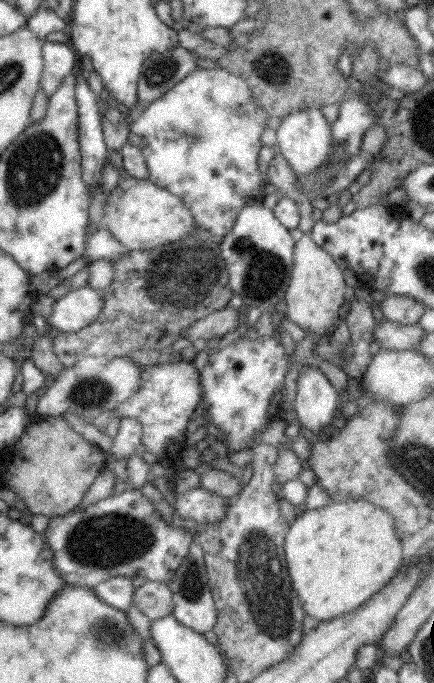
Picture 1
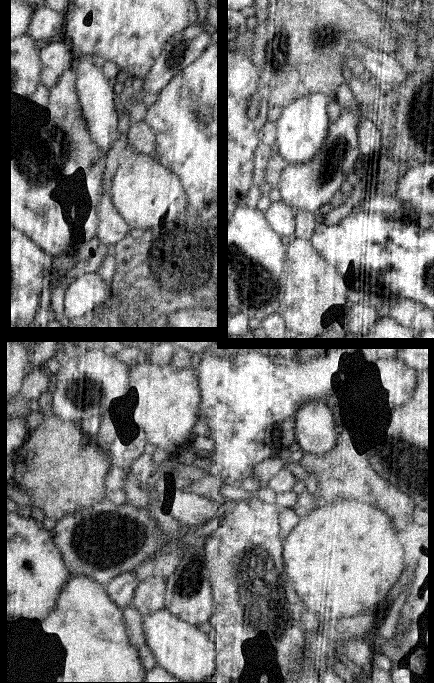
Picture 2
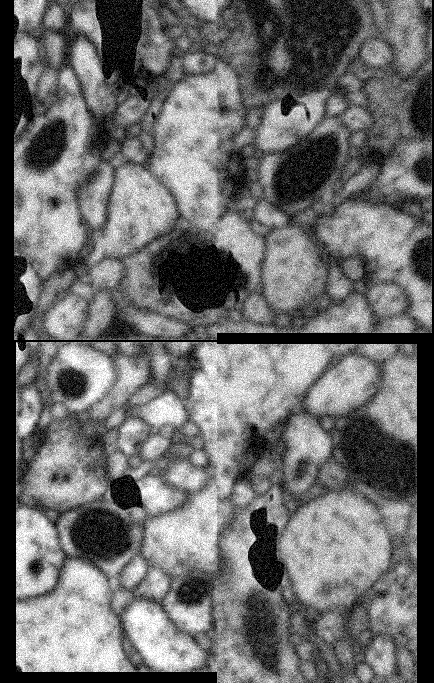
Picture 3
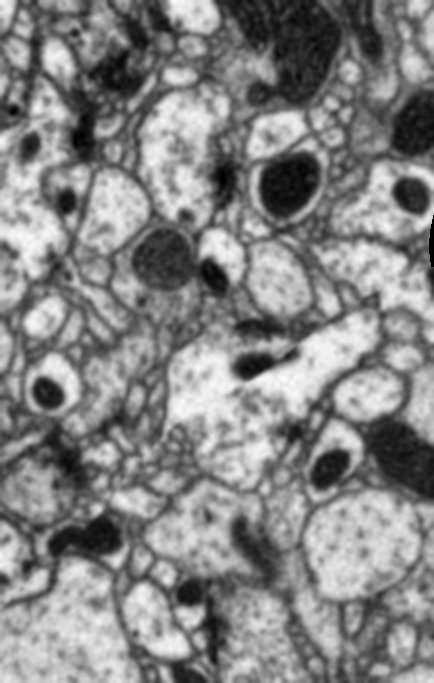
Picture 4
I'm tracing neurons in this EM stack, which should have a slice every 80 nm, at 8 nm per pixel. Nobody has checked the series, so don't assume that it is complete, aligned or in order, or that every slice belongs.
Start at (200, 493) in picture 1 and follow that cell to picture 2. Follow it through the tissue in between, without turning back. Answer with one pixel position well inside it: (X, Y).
(192, 509)

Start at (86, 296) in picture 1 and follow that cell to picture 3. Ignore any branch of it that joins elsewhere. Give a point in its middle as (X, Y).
(65, 321)

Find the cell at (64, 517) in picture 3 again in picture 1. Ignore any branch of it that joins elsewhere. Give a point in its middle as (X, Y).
(120, 536)

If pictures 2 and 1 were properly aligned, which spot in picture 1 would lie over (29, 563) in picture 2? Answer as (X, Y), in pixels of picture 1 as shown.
(14, 564)

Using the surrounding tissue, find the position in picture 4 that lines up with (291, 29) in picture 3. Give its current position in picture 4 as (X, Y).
(279, 44)

